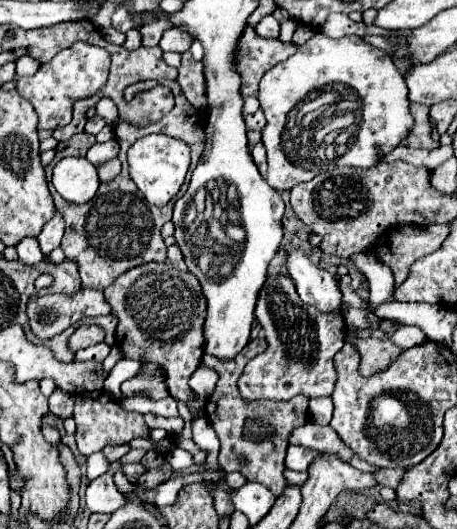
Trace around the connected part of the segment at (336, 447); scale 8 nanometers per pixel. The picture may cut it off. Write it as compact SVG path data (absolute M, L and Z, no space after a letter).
M308 422L307 426L303 426L297 432L293 432L291 444L295 444L295 442L303 444L307 448L313 448L313 450L331 452L331 454L339 456L341 460L347 460L349 464L353 464L353 468L357 468L357 470L363 470L363 472L377 472L379 470L379 466L373 466L373 464L357 458L357 454L353 454L351 448L339 439L331 425L320 426L313 422Z

